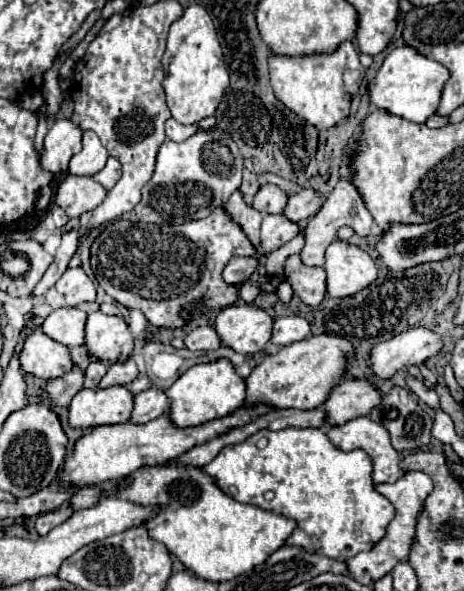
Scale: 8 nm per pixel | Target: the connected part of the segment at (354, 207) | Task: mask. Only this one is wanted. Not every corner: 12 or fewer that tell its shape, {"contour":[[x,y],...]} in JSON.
{"contour":[[350,168],[304,230],[302,264],[322,266],[340,226],[372,234],[372,216],[352,188]]}

